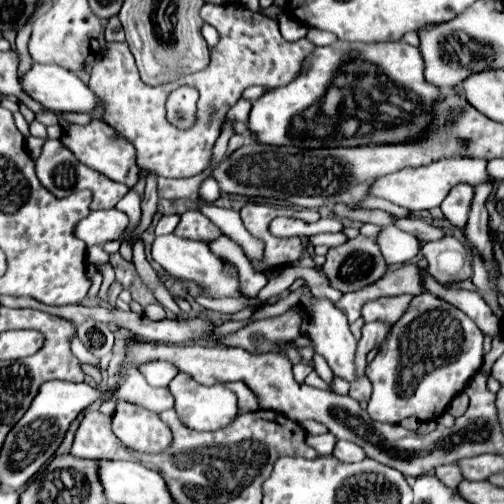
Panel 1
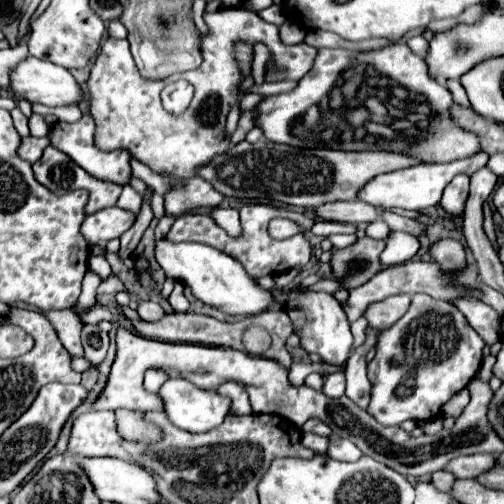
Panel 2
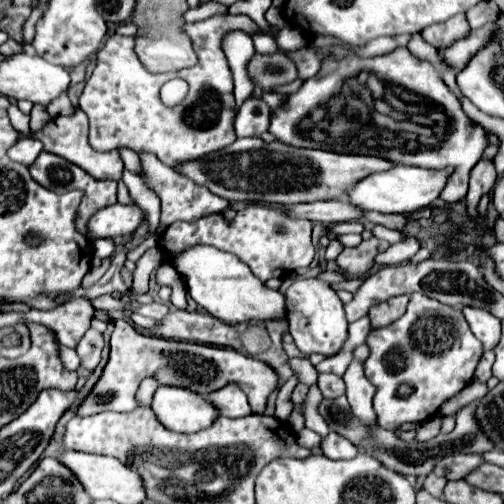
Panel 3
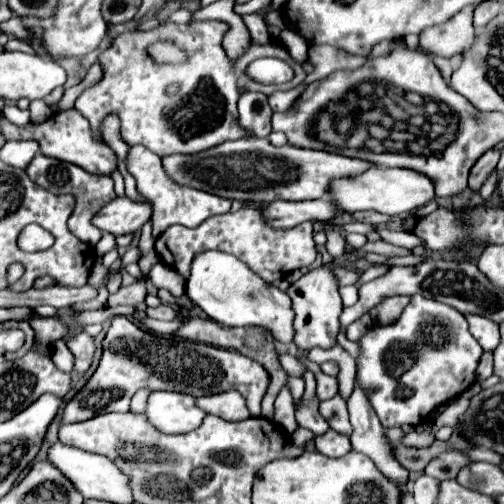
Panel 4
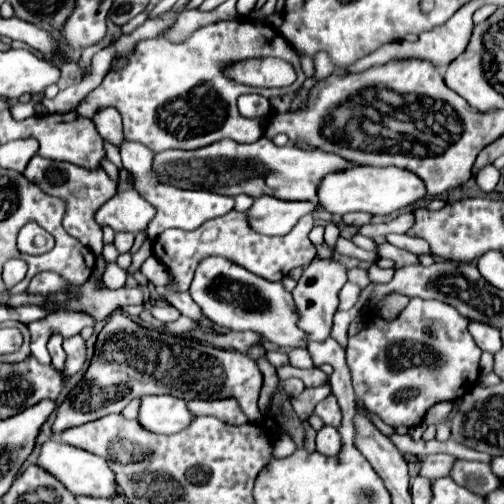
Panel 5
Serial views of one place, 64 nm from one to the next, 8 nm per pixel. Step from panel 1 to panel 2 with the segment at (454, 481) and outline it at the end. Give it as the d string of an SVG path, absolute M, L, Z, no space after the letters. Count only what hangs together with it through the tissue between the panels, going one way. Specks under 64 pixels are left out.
M438 470L432 474L432 480L430 480L440 492L448 492L452 482L454 482L454 476L450 472L444 472L444 470Z

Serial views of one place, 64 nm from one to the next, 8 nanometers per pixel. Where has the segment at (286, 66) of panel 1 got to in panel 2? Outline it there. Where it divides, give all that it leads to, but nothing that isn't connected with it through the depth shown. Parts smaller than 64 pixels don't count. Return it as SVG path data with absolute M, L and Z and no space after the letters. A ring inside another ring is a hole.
M222 8L212 14L204 14L204 22L208 26L208 34L202 36L202 64L196 70L188 70L182 74L172 74L172 78L164 80L148 80L144 78L136 62L130 54L128 40L108 38L100 54L92 66L88 86L88 106L90 114L96 122L96 146L104 150L112 148L128 148L140 162L150 166L154 172L168 172L180 178L194 176L196 166L208 164L212 156L224 154L232 142L226 134L226 116L230 112L230 102L238 100L238 82L240 72L232 54L232 44L242 42L264 42L272 50L272 60L278 70L272 70L268 80L300 80L312 70L312 60L316 58L316 48L306 42L286 46L280 42L279 28L264 22L260 16L238 10L238 8ZM184 78L194 86L194 98L190 108L186 108L180 116L172 116L162 108L160 90L170 82Z

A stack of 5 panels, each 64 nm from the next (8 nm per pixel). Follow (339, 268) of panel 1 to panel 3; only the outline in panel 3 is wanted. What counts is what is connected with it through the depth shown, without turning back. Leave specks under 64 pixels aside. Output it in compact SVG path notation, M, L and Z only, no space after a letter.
M370 238L370 240L364 240L360 246L356 248L344 248L342 254L338 256L338 266L344 274L348 276L364 276L370 266L374 264L374 256L380 252L380 250L386 250L390 244L384 242L384 240L378 240L378 238Z

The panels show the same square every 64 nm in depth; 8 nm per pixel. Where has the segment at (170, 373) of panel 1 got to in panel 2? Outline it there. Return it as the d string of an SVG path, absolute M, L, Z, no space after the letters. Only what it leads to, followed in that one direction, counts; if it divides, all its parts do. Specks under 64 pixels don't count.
M148 370L146 378L144 378L144 388L146 388L146 392L156 394L166 380L168 380L168 376L162 370Z

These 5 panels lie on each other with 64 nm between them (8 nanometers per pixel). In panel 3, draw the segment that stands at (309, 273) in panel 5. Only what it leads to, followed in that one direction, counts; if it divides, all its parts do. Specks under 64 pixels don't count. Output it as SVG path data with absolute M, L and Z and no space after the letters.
M314 276L304 280L294 280L286 288L286 308L288 308L290 334L302 354L320 352L324 356L334 356L340 352L346 340L348 322L344 318L344 304L340 302L330 282L314 278Z

